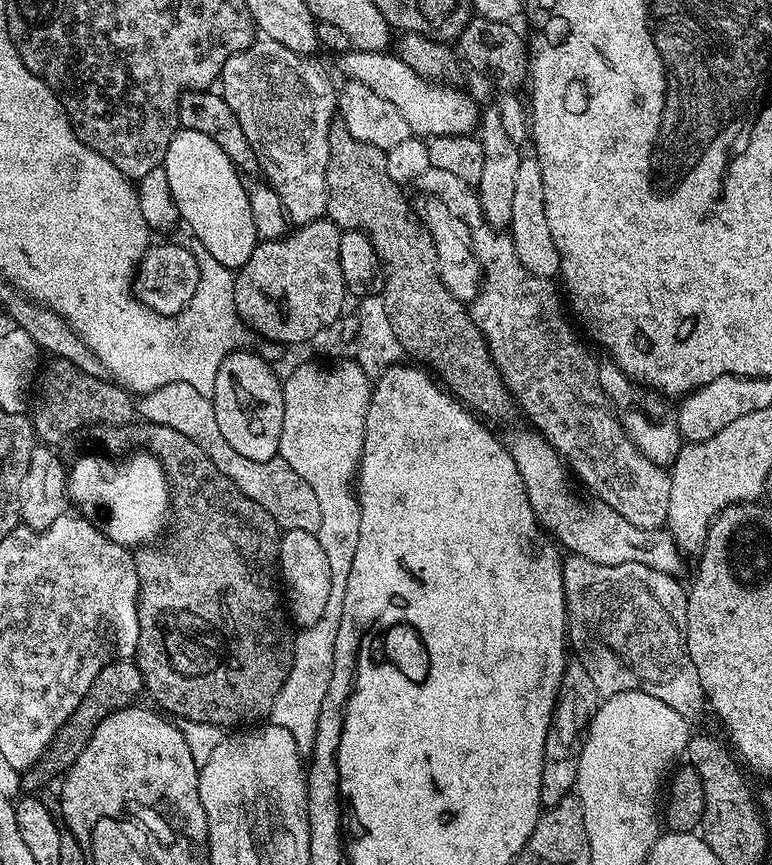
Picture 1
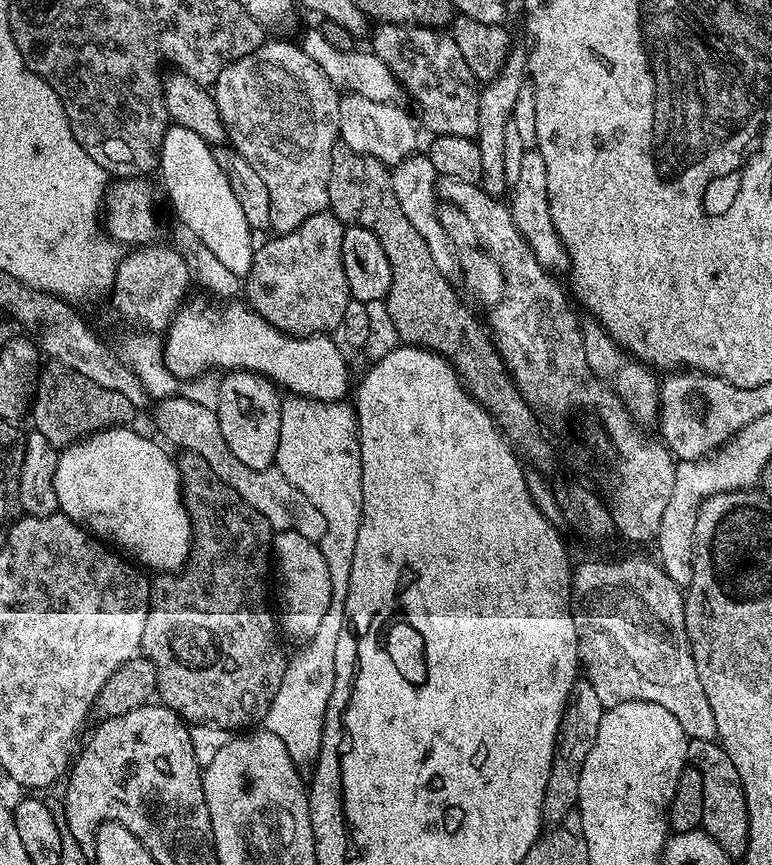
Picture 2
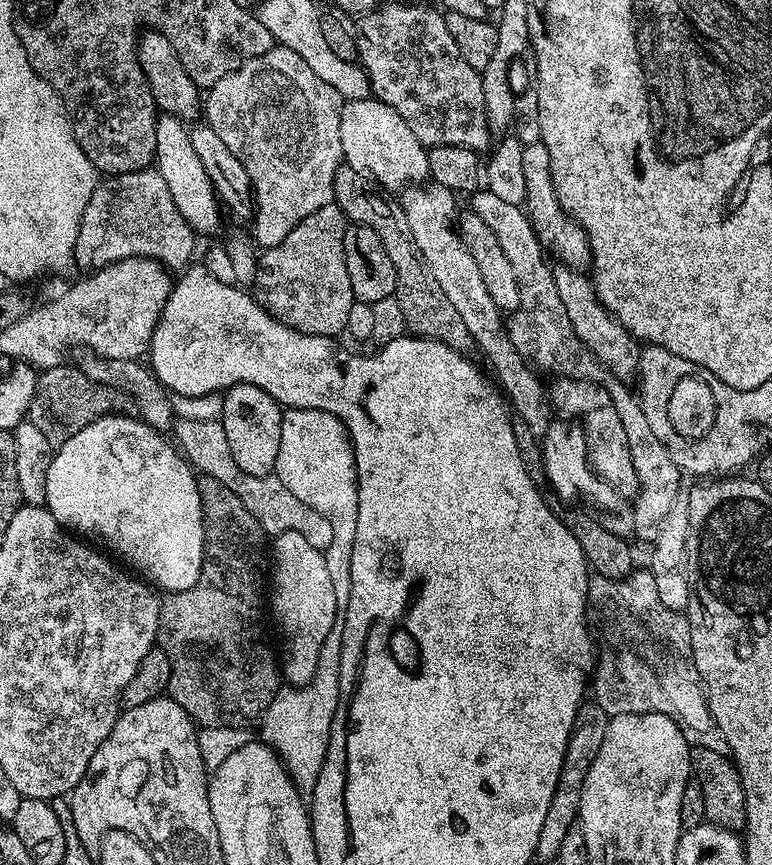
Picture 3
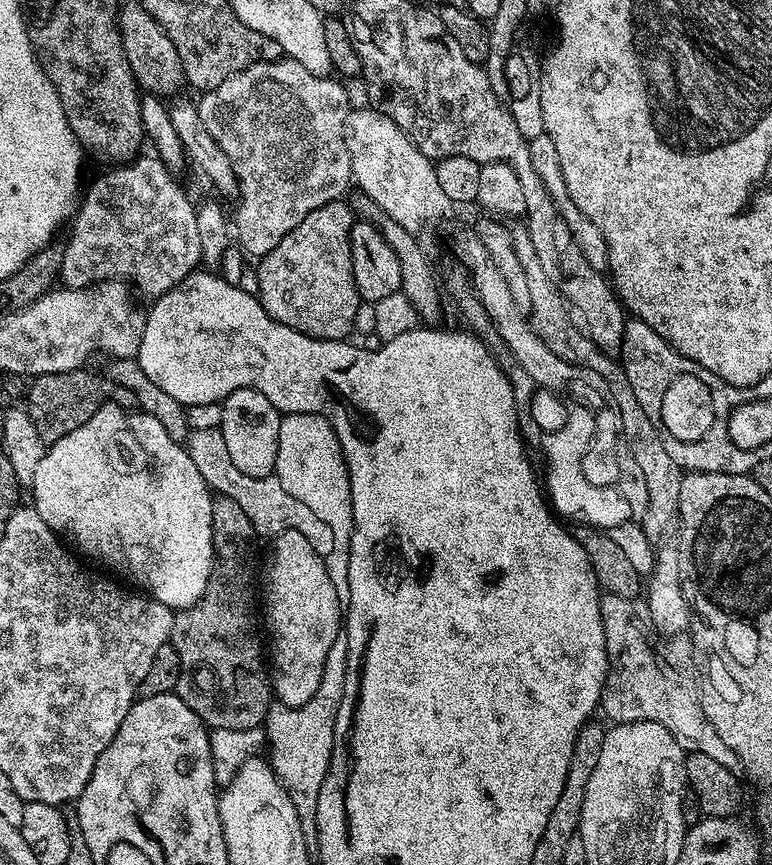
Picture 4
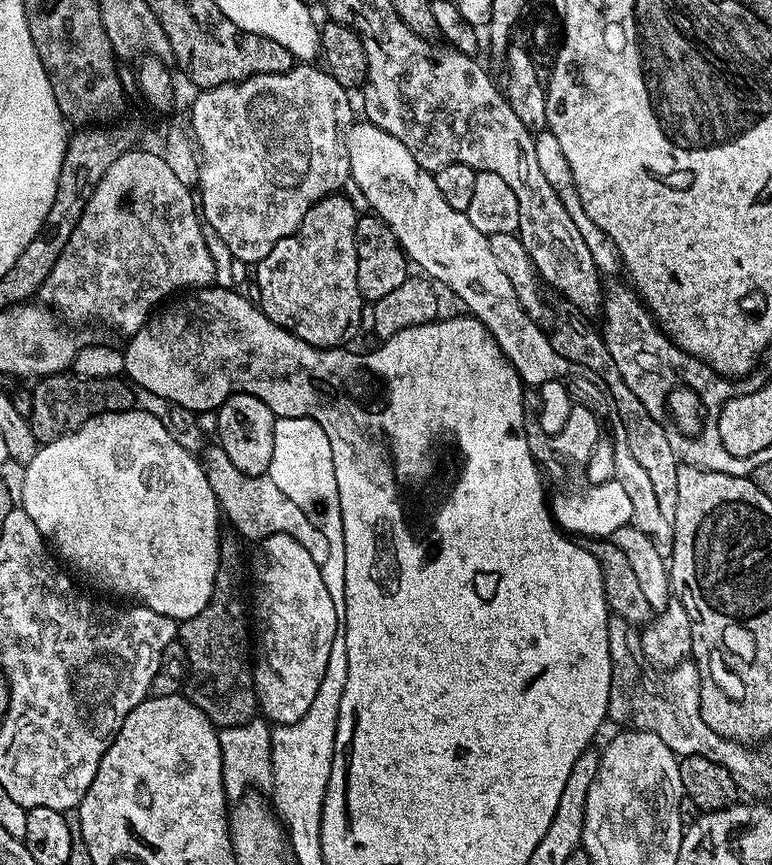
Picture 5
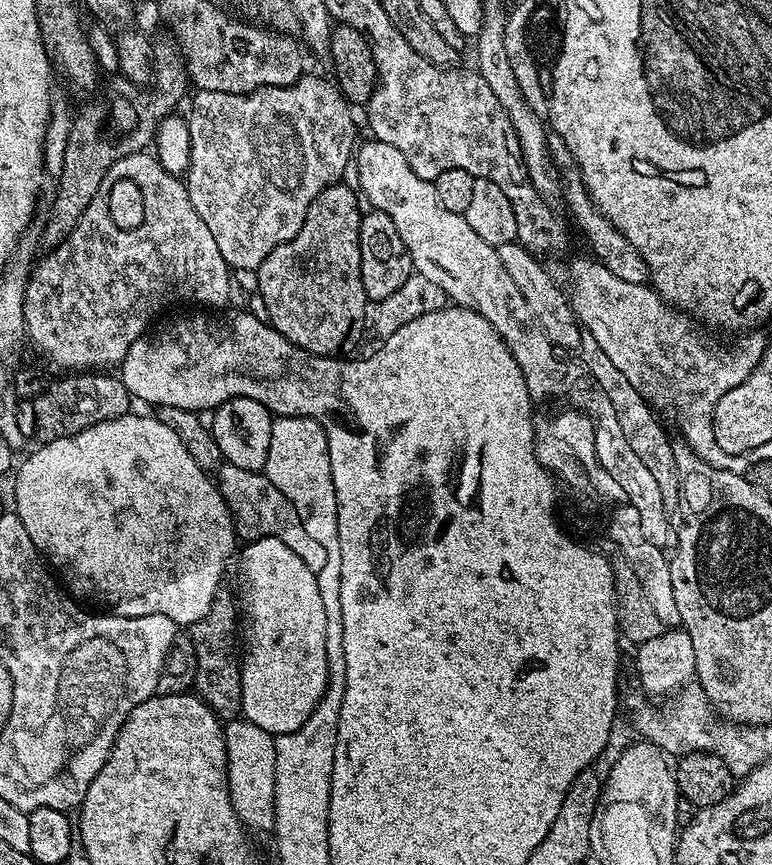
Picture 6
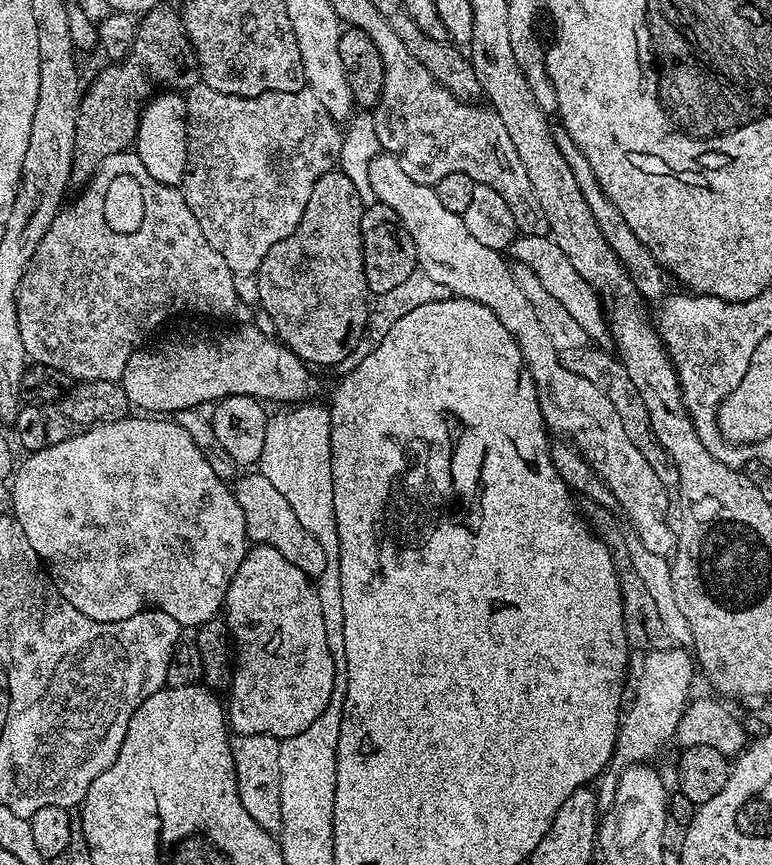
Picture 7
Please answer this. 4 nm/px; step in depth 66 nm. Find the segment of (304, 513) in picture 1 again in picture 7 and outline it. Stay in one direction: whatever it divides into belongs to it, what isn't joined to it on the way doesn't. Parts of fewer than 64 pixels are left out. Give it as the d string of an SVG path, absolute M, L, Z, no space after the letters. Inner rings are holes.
M259 470L249 472L252 473L244 477L241 475L234 484L236 501L238 506L242 506L242 514L246 518L246 534L249 541L253 545L265 544L278 550L282 558L294 562L294 566L298 566L298 570L305 572L309 578L320 576L322 570L326 570L326 553L322 551L318 538L314 538L314 534L310 534L301 526L298 518L294 518L290 502L286 502L286 498L282 498L282 494L274 490L270 478L266 478Z

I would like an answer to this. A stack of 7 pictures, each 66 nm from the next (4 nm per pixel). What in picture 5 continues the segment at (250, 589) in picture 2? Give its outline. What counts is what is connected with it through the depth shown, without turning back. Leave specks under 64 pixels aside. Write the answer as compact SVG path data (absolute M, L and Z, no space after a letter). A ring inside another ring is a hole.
M235 534L221 535L220 561L210 602L202 614L194 614L194 618L183 621L178 628L179 643L188 655L186 695L217 729L245 724L258 712L253 665L247 648L250 612L246 607L246 568L244 572L244 552L240 544L241 537Z

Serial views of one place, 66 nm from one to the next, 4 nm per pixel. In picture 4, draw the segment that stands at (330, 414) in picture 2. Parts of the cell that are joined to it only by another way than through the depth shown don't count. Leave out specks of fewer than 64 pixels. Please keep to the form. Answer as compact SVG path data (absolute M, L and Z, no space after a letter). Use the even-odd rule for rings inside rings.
M293 412L281 419L278 430L278 458L274 476L290 495L298 498L298 502L302 502L302 506L310 506L310 510L330 530L330 534L334 538L334 546L330 549L330 554L324 557L326 574L330 574L330 586L334 586L334 594L338 594L341 598L347 597L350 538L352 537L350 482L348 481L348 467L344 465L344 451L340 449L338 438L326 417ZM347 639L336 640L334 646L330 646L330 654L326 654L322 678L314 696L305 705L297 708L288 708L284 704L277 703L268 710L266 744L269 749L272 747L272 756L270 755L272 772L286 790L300 819L300 825L308 834L316 831L318 794L322 790L322 782L326 778L332 757L336 715L338 706L342 702L346 682L347 657Z

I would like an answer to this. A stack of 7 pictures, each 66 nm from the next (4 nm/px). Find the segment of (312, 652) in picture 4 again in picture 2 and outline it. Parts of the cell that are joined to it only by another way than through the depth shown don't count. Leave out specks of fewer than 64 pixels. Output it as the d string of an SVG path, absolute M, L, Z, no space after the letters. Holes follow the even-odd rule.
M288 534L277 535L274 540L274 564L280 567L280 604L285 612L282 628L292 636L311 638L320 634L322 618L330 610L330 566L326 566L324 553L315 543L296 545L292 540Z

